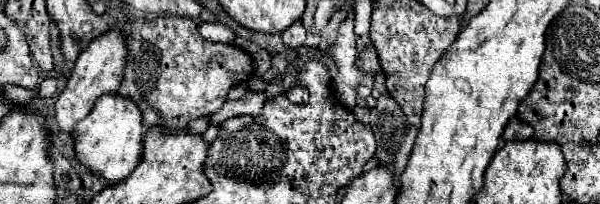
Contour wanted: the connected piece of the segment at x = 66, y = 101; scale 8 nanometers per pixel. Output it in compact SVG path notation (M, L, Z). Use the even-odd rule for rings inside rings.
M107 31L105 35L93 39L89 43L89 47L79 55L71 77L67 79L65 89L59 93L57 103L55 103L55 119L57 125L73 135L75 125L87 117L95 105L95 101L103 95L103 93L115 93L119 83L123 81L123 69L125 69L125 55L127 55L127 45L123 41L123 35L119 31Z

